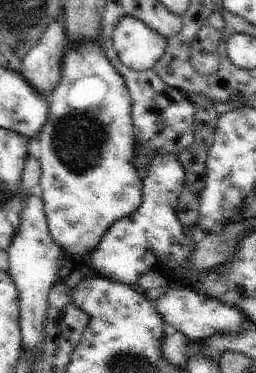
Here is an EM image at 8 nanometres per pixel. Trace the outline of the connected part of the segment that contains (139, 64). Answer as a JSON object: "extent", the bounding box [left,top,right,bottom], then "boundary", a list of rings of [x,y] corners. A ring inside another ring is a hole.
{"extent":[112,16,169,70],"boundary":[[[124,16],[116,22],[112,34],[114,50],[117,53],[118,60],[123,65],[129,66],[133,70],[148,70],[165,54],[167,50],[167,40],[169,37],[159,34],[151,26],[133,16]]]}

